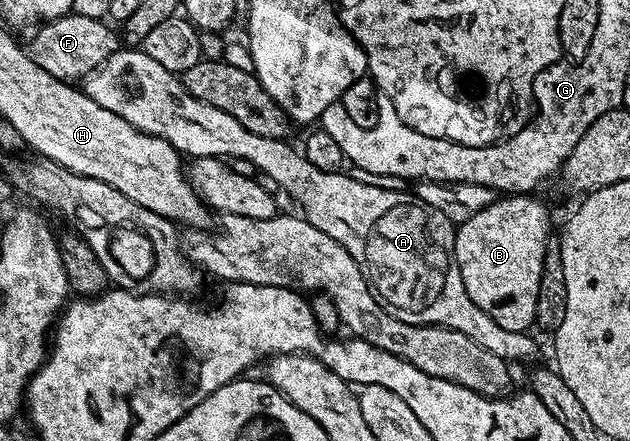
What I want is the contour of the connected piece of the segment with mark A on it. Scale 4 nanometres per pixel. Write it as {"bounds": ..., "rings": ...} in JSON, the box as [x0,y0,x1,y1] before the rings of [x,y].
{"bounds":[82,48,540,364],"rings":[[[142,48],[115,50],[100,67],[90,71],[82,79],[82,89],[90,96],[90,100],[94,100],[94,104],[102,104],[102,108],[114,112],[114,116],[122,116],[126,124],[138,128],[143,134],[166,140],[181,156],[187,156],[189,159],[213,157],[250,160],[257,172],[265,179],[273,178],[304,209],[301,210],[303,217],[307,218],[310,224],[314,224],[314,228],[338,240],[338,244],[342,244],[342,248],[346,248],[346,252],[354,256],[360,274],[368,281],[371,293],[395,314],[396,320],[415,326],[449,326],[462,332],[462,336],[470,336],[474,344],[482,344],[486,352],[494,352],[494,356],[509,364],[528,362],[539,352],[540,346],[531,338],[531,333],[506,332],[506,328],[498,328],[498,324],[494,324],[494,320],[490,320],[490,316],[486,316],[486,312],[482,312],[482,308],[478,308],[478,304],[470,300],[466,284],[462,284],[462,272],[458,272],[454,256],[456,226],[445,214],[438,212],[438,208],[430,208],[430,204],[416,197],[415,193],[386,191],[359,183],[358,180],[352,179],[348,172],[335,174],[314,168],[314,164],[310,164],[310,160],[306,160],[299,149],[294,150],[287,146],[287,141],[258,136],[258,132],[242,128],[242,124],[238,124],[234,116],[222,112],[222,108],[214,108],[190,96],[183,81],[166,68],[162,68],[158,60],[146,56]]]}

